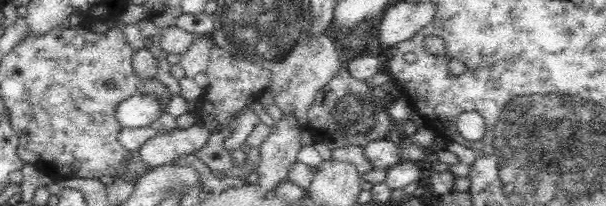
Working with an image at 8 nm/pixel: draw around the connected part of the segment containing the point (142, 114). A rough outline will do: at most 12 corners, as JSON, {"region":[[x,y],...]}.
{"region":[[135,95],[115,113],[122,128],[145,128],[159,121],[162,108],[154,95]]}

